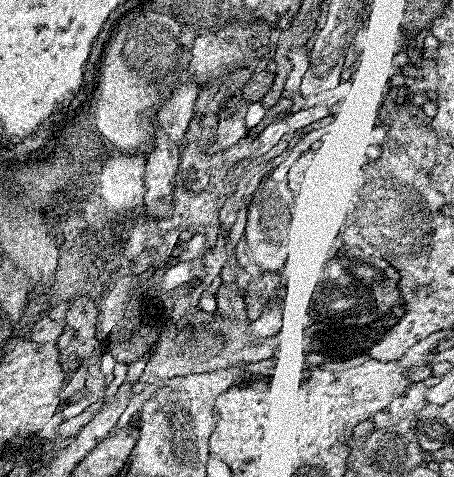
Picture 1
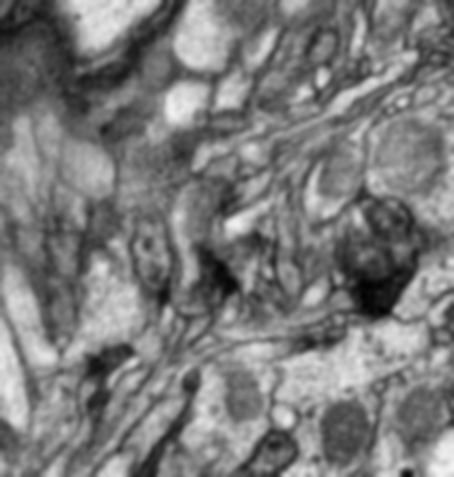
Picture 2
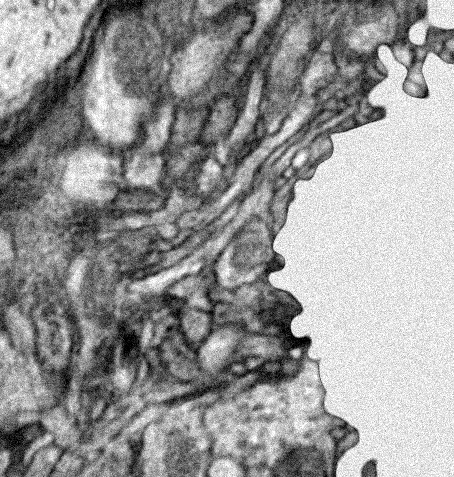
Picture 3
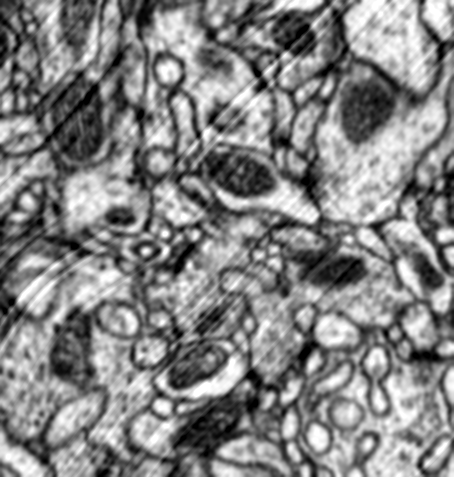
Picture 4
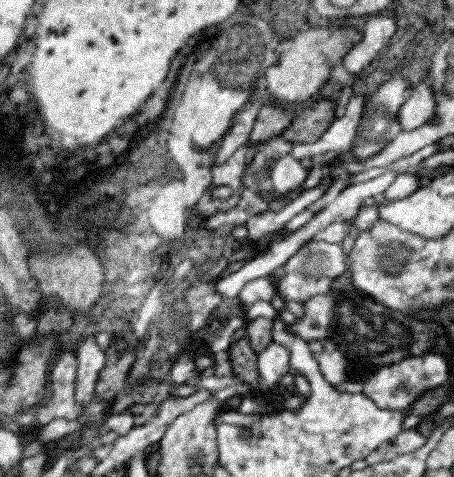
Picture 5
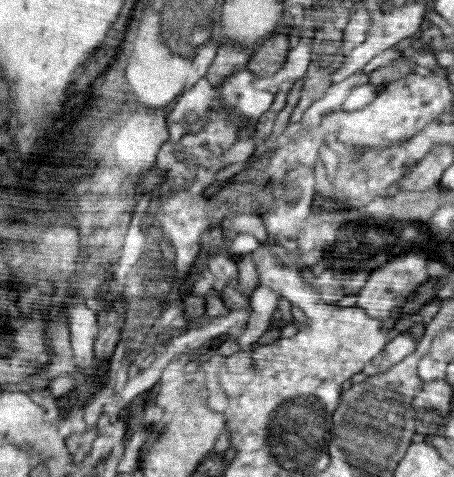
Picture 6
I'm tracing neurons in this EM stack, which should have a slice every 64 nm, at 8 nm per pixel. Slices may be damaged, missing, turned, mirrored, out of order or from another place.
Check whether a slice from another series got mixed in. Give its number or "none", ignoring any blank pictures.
4

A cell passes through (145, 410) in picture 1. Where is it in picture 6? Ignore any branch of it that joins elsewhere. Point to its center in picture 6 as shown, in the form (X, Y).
(177, 445)

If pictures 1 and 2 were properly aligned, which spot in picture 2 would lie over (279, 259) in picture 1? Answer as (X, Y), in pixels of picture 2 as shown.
(333, 208)

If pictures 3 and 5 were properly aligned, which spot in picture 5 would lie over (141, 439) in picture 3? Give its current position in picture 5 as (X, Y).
(161, 437)

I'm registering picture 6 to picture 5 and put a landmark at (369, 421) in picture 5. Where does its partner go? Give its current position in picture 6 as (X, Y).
(360, 333)

